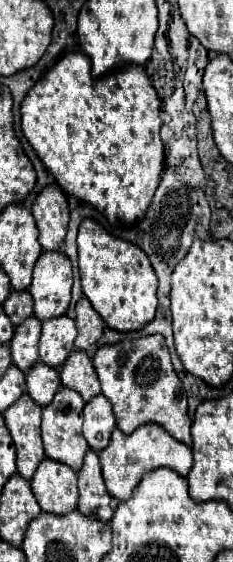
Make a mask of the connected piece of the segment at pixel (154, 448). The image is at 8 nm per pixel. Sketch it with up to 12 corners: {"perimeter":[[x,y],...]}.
{"perimeter":[[163,427],[115,429],[99,453],[107,491],[127,501],[151,469],[185,477],[191,449]]}

